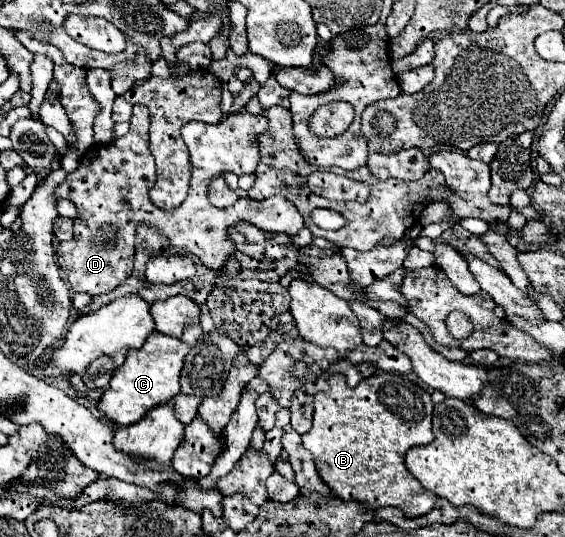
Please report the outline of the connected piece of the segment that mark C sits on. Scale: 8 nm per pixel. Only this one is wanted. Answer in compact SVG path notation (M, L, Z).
M198 322L186 326L182 338L152 332L142 348L132 348L126 354L124 364L110 378L110 386L104 390L96 408L114 424L130 426L138 422L150 408L158 406L160 402L172 400L180 392L178 380L180 380L180 370L186 350L190 350L190 346L194 346L194 342L200 336L202 336L202 328Z

